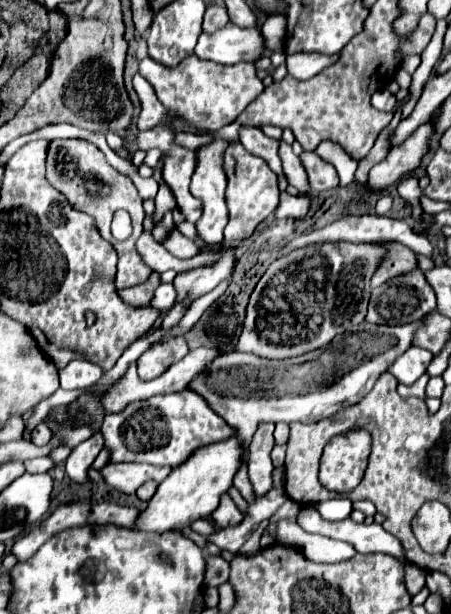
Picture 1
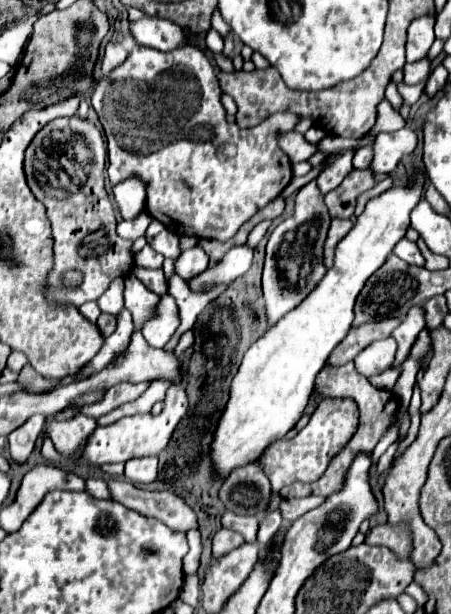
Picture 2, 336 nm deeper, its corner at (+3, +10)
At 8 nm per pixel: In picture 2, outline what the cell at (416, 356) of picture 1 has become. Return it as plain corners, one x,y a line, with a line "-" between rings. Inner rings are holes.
394,338
376,340
354,358
354,366
362,376
374,376
390,368
394,354
396,354

